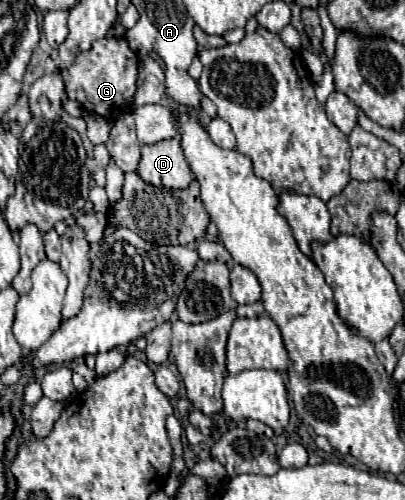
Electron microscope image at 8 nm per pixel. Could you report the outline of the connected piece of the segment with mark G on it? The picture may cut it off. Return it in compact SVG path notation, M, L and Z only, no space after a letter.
M102 38L92 44L90 50L76 56L68 68L68 94L80 102L86 112L98 114L108 122L116 116L126 114L134 108L132 100L136 94L138 80L138 56L130 50L124 38Z

